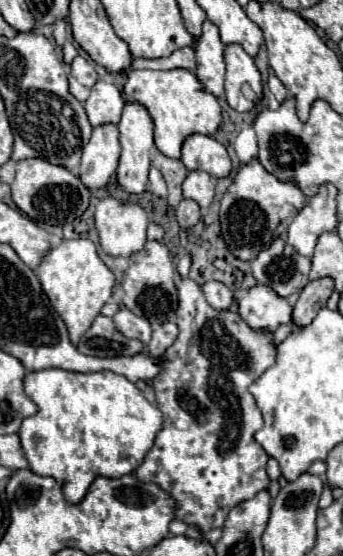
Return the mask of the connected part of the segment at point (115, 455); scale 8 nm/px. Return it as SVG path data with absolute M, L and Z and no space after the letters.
M45 368L27 372L25 394L37 404L37 414L25 418L19 428L29 468L39 476L53 476L71 504L87 494L95 476L121 478L133 472L163 428L157 406L149 404L125 376L109 370L81 374Z

